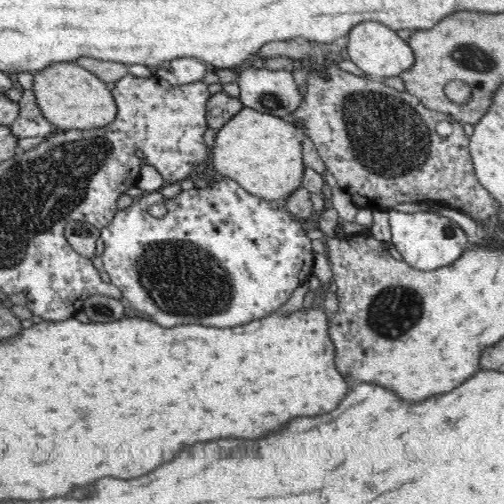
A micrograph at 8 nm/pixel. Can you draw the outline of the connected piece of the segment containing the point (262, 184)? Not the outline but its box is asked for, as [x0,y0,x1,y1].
[214,108,308,204]

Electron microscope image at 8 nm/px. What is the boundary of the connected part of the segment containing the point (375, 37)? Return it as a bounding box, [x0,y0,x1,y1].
[350,22,414,80]

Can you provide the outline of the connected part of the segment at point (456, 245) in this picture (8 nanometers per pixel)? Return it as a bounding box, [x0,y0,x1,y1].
[390,210,470,272]

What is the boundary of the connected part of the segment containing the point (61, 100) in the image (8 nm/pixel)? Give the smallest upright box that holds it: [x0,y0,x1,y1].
[34,62,116,130]

